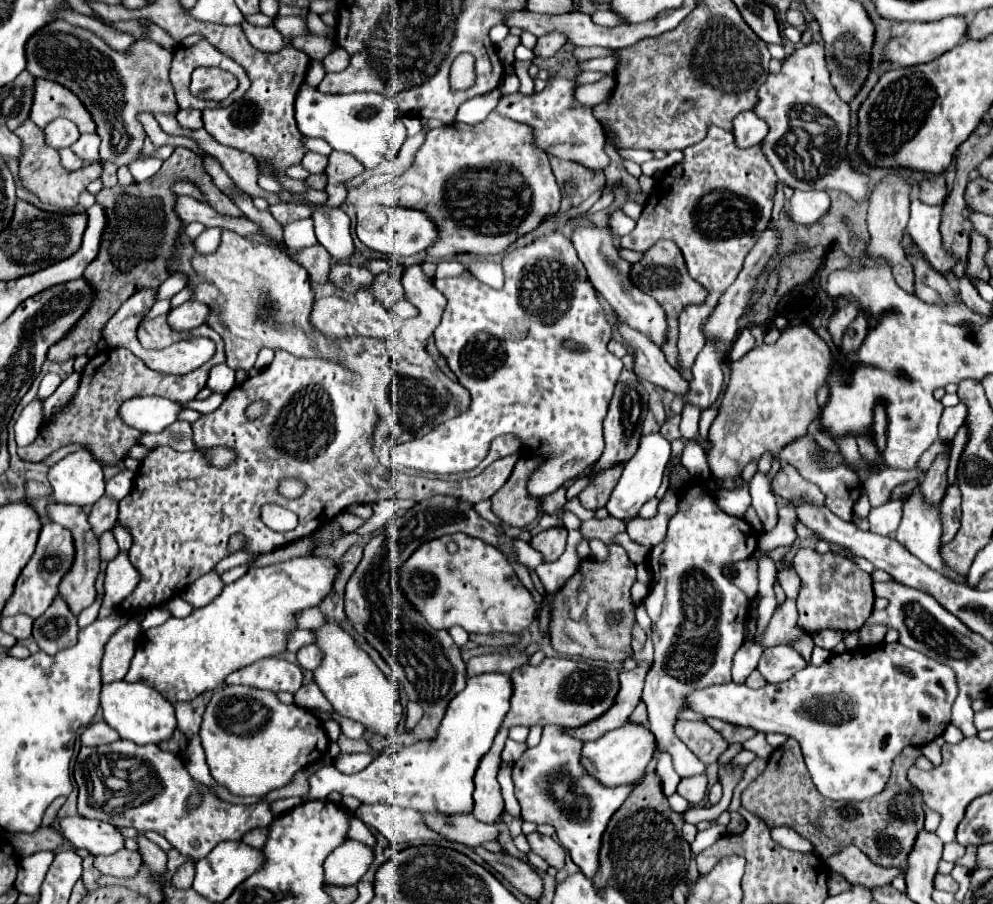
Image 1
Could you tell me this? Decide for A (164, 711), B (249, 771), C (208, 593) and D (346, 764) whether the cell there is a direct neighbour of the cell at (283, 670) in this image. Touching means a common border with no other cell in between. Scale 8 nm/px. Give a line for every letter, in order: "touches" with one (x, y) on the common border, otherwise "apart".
A: apart
B: touches (251, 685)
C: apart
D: apart

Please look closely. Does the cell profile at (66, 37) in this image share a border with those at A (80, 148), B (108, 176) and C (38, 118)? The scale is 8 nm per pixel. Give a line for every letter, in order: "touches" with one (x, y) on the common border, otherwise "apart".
A: touches (98, 145)
B: touches (110, 162)
C: touches (75, 95)

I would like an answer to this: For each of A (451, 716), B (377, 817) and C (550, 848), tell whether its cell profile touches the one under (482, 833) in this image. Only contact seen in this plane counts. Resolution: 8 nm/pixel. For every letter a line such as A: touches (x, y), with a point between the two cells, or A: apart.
A: touches (446, 814)
B: touches (426, 825)
C: apart

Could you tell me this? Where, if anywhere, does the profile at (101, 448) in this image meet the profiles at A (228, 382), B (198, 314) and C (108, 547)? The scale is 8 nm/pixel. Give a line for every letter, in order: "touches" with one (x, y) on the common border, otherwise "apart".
A: touches (209, 371)
B: touches (179, 330)
C: apart

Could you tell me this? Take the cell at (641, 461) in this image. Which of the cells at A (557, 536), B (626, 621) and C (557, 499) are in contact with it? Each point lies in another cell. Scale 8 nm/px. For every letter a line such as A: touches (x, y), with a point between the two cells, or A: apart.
A: apart
B: touches (616, 517)
C: apart

